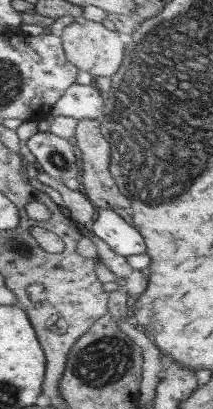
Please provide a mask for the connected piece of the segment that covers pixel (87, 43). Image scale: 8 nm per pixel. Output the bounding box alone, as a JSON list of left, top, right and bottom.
[61,17,127,77]

